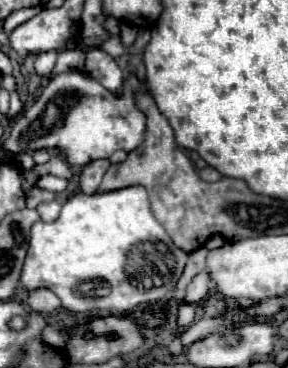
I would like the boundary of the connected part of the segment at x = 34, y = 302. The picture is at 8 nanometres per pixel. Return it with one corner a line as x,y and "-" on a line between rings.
39,288
39,290
31,290
29,292
27,304
29,304
29,308
33,312
39,312
39,314
47,316
47,314
53,314
59,308
59,298
51,290

